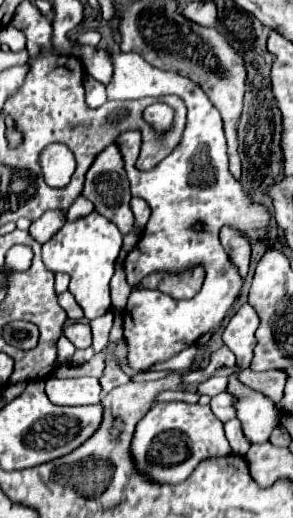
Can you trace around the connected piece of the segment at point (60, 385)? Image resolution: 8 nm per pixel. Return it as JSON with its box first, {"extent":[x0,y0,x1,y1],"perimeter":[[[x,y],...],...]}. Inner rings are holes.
{"extent":[45,377,101,405],"perimeter":[[[95,377],[47,379],[45,391],[55,405],[93,405],[101,401],[101,385]]]}

